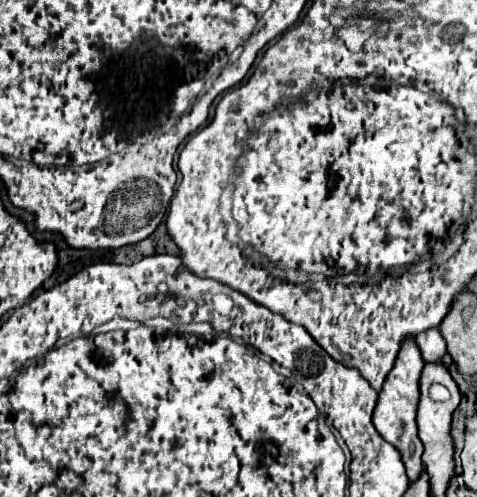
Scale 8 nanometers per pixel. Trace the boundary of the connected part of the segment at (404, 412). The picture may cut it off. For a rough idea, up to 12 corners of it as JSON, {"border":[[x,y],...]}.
{"border":[[405,337],[373,413],[395,445],[409,481],[423,469],[417,435],[419,377],[425,361]]}

